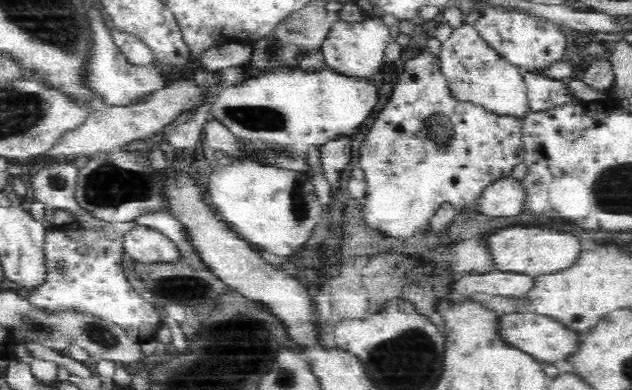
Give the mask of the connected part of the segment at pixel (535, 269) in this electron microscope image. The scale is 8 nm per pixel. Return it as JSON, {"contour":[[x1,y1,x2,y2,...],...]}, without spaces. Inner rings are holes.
{"contour":[[535,223,497,230,490,237,490,247,496,257,498,269,533,278,535,275,562,271,576,263,582,252,582,241,568,231]]}

